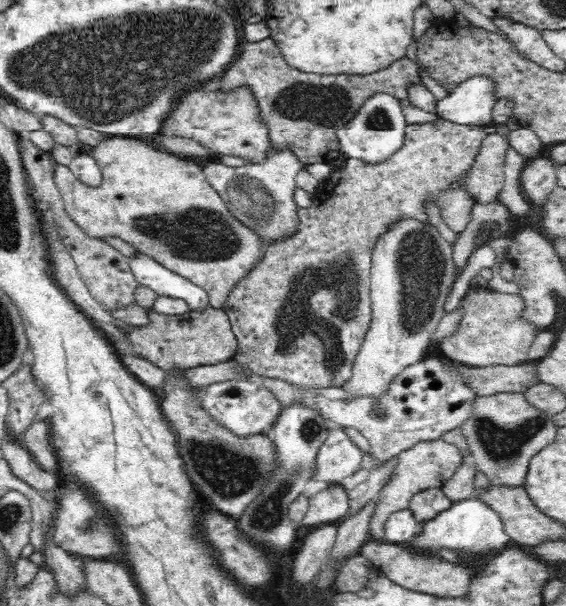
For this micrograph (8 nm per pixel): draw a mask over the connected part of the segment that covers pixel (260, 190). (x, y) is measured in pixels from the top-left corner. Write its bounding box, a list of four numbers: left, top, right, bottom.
[204,148,304,254]

